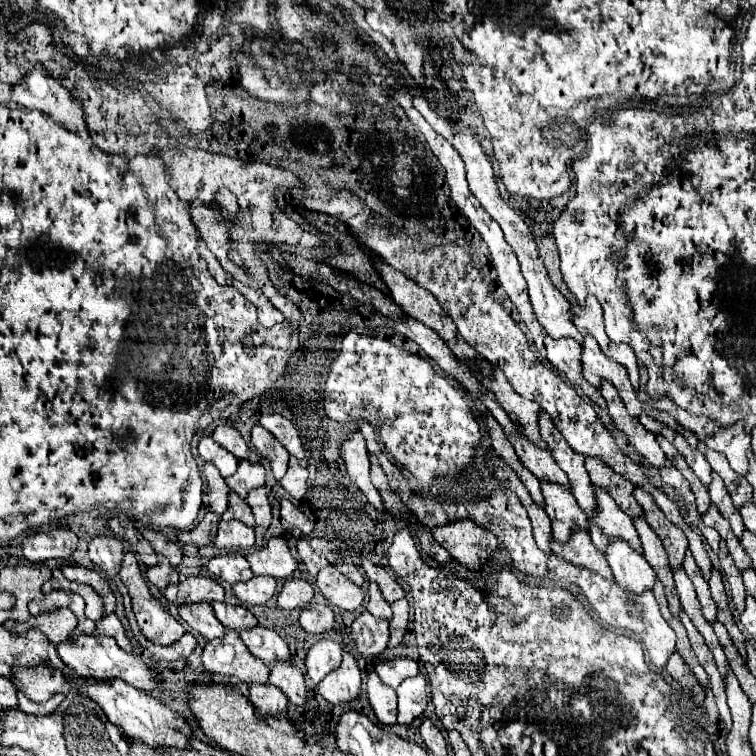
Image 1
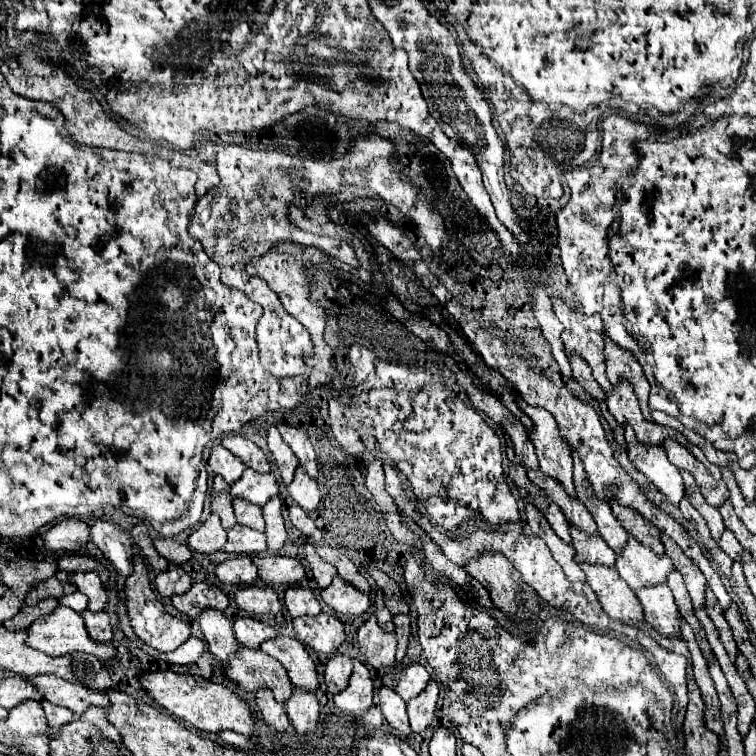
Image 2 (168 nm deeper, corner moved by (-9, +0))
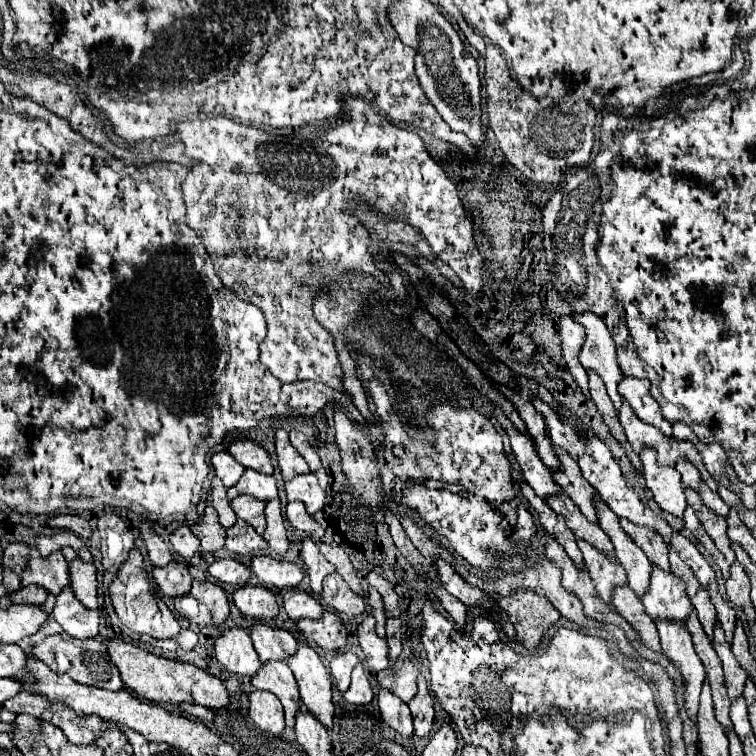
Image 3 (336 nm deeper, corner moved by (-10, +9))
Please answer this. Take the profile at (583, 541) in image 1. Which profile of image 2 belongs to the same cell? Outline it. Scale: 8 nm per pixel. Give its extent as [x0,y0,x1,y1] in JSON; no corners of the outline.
[581,564,645,622]

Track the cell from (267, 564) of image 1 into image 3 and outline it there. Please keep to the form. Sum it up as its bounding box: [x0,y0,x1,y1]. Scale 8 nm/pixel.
[250,555,304,589]

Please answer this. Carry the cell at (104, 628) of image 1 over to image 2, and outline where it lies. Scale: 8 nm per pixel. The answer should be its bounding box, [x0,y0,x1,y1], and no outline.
[81,610,113,642]

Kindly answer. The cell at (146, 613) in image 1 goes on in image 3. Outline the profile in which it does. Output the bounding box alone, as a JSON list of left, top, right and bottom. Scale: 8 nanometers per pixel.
[108,549,182,639]

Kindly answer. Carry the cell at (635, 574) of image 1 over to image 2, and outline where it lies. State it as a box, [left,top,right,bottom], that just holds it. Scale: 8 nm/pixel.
[635,584,683,638]

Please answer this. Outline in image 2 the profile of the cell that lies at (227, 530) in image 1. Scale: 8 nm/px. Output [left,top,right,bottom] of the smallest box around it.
[223,524,267,556]

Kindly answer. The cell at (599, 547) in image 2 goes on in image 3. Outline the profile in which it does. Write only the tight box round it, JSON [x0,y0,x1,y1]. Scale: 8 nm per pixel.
[578,539,626,605]

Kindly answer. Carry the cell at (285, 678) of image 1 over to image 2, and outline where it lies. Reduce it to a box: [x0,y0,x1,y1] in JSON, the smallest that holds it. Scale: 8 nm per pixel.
[285,690,319,734]

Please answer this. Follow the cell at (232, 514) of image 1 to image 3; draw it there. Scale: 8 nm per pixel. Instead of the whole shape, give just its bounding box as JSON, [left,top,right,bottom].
[232,495,266,535]

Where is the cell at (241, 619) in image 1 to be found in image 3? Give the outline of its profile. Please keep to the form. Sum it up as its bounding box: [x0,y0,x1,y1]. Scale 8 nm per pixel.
[248,621,296,663]

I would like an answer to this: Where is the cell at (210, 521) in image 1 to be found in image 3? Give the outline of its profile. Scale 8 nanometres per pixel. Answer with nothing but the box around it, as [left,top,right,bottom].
[190,507,226,551]

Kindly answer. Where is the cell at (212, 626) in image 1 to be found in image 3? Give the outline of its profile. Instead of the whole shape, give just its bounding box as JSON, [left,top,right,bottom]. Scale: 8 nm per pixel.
[214,627,260,675]

